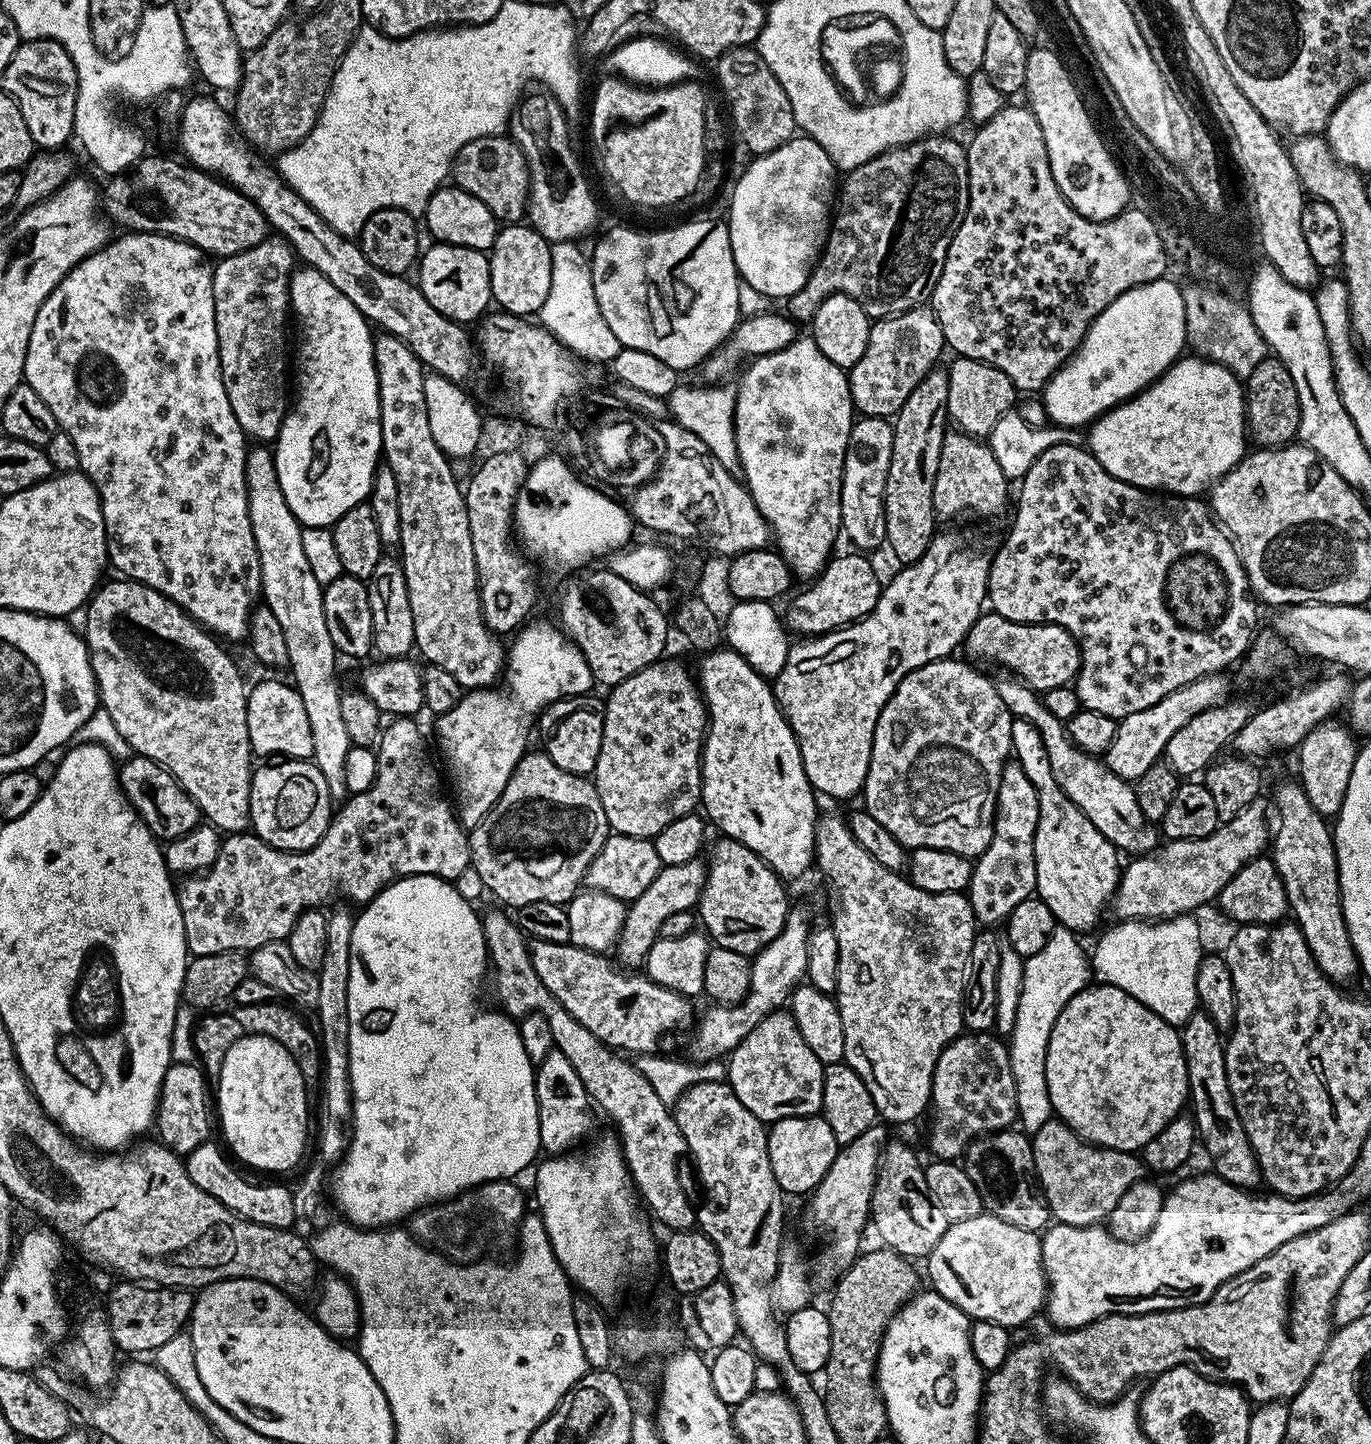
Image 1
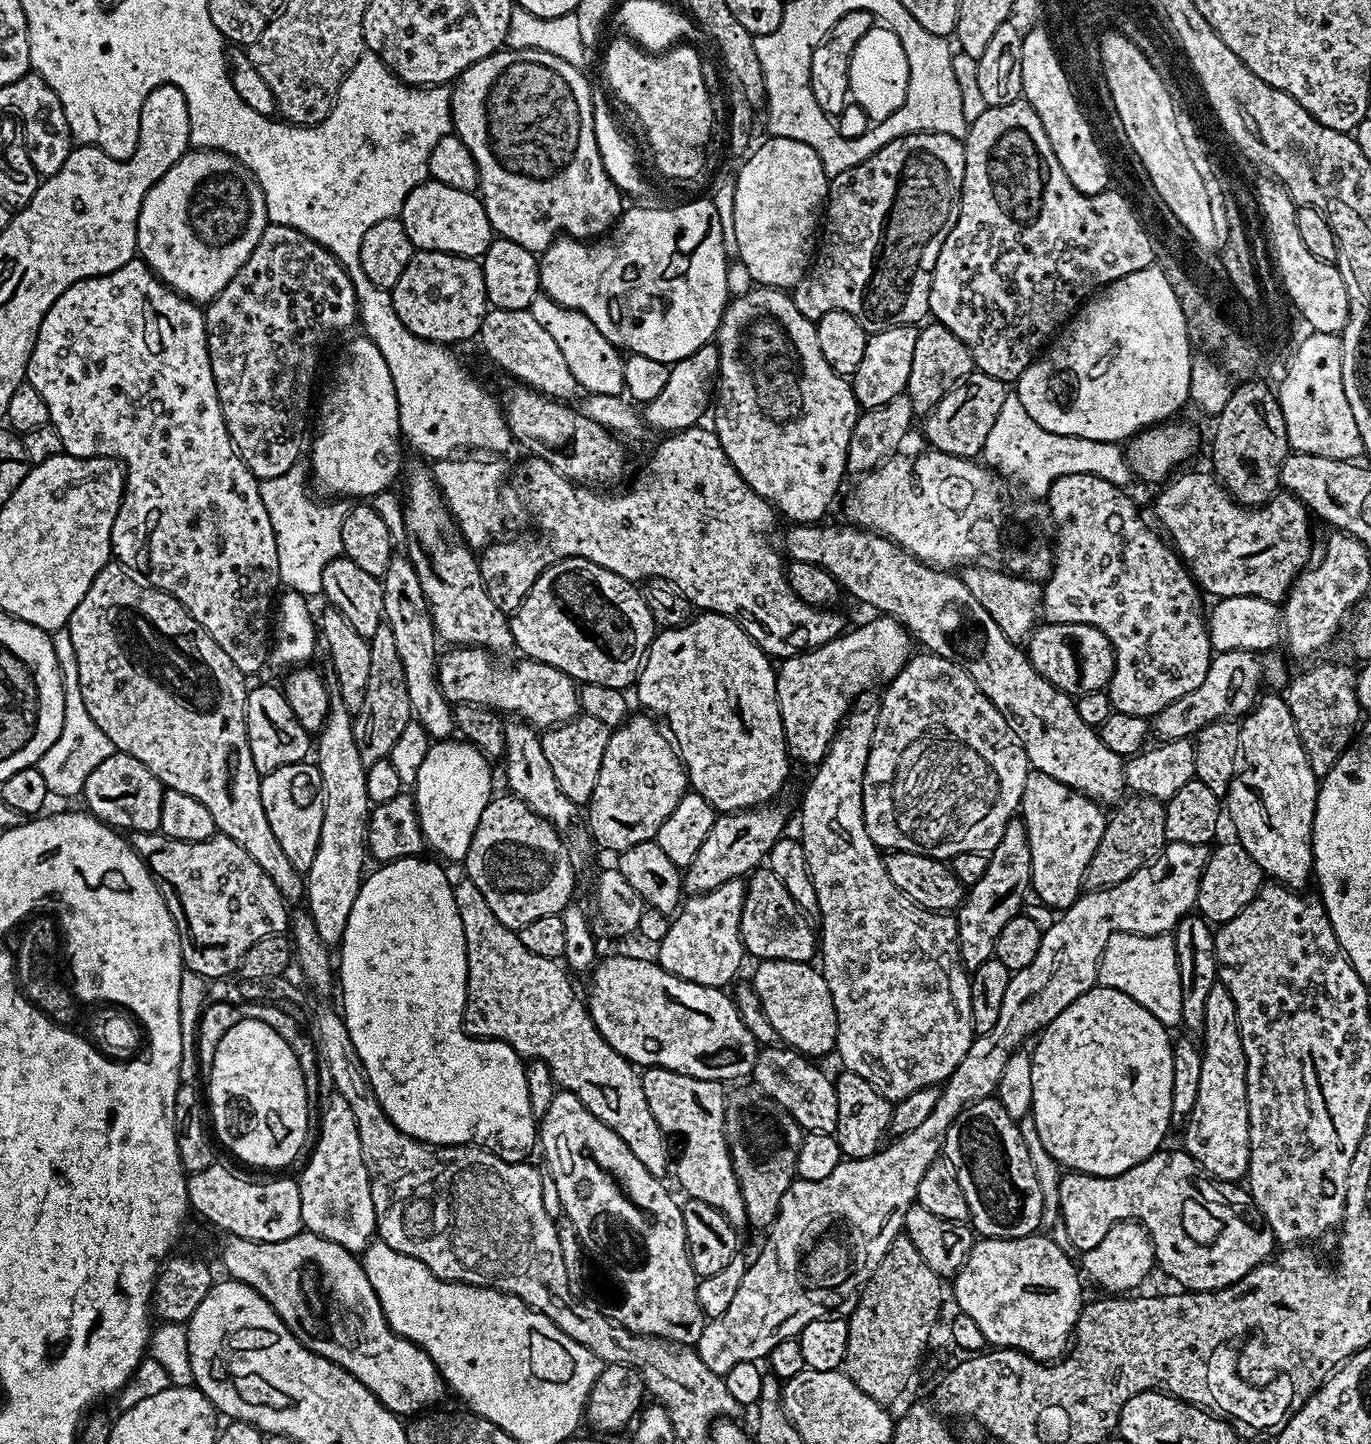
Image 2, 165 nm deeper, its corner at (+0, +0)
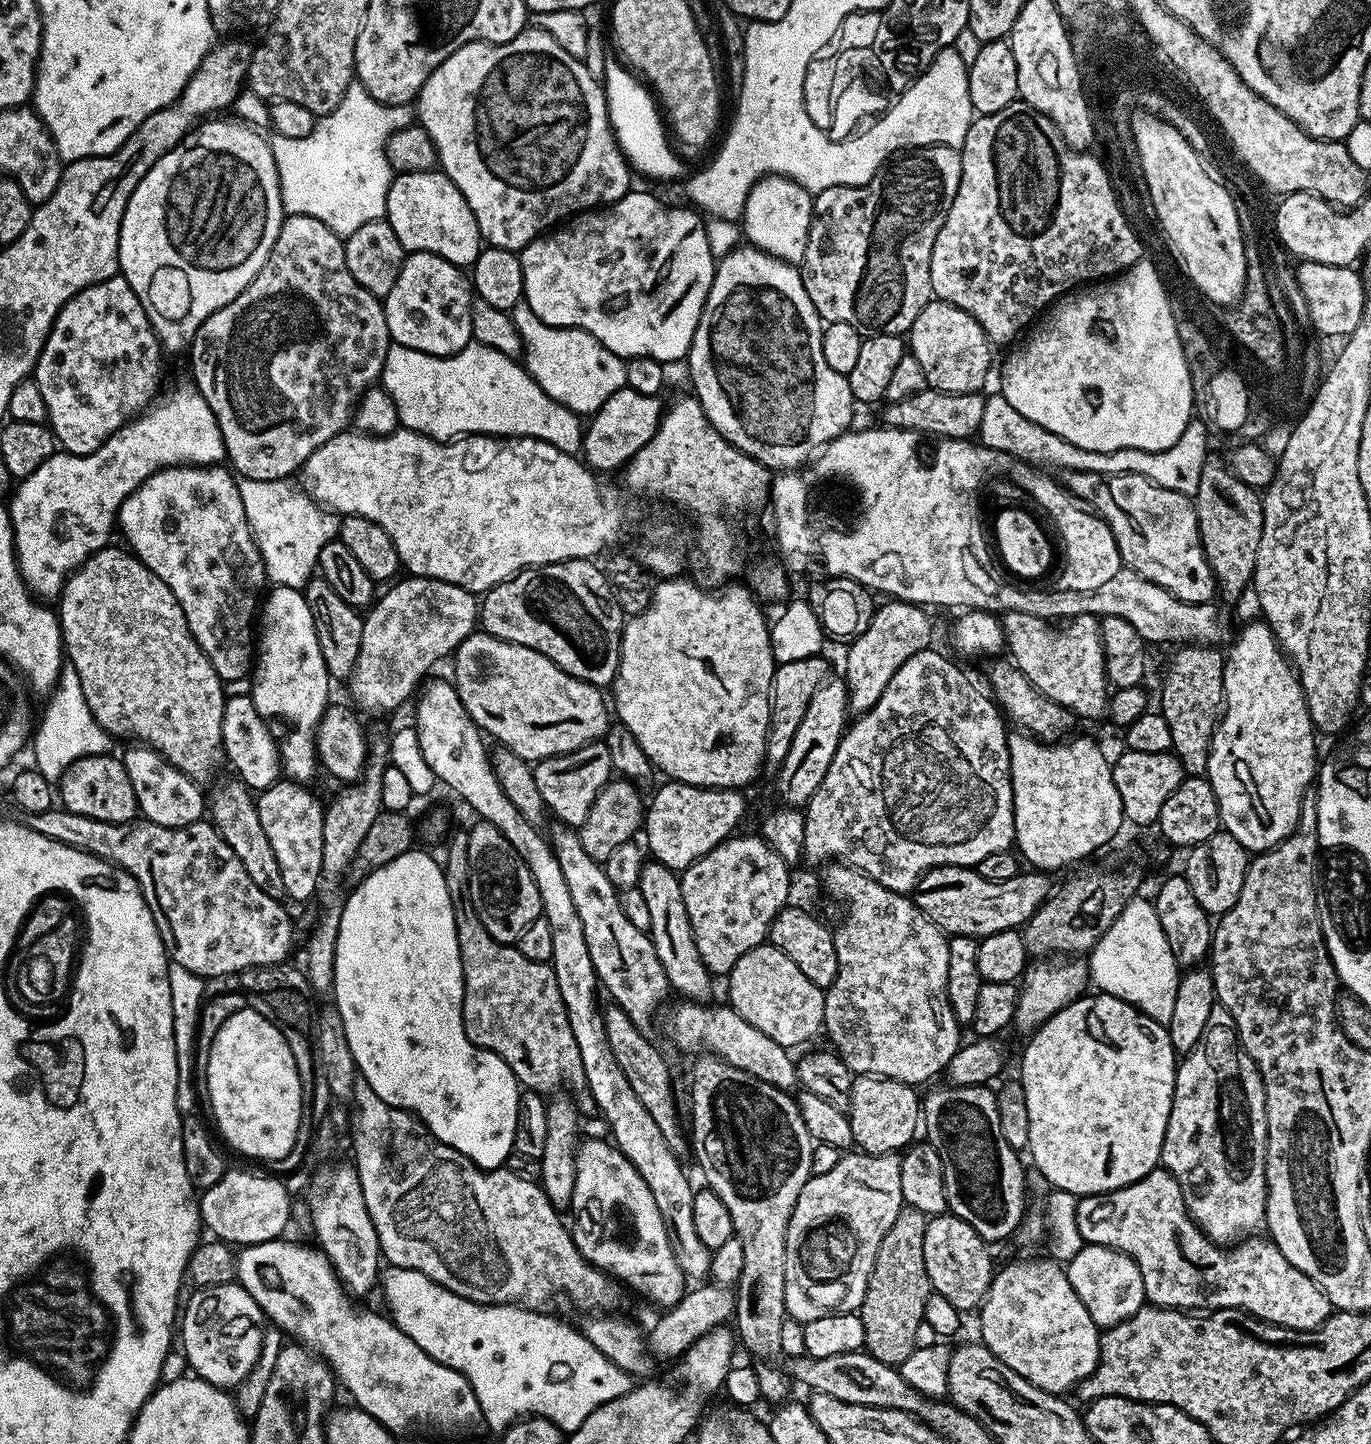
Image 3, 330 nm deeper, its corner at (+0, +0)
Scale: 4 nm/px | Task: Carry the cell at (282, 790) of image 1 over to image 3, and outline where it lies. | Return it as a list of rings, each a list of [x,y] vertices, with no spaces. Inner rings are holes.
[[[281,778],[255,797],[258,818],[262,822],[262,830],[266,830],[266,838],[270,838],[274,858],[278,858],[284,894],[289,901],[311,901],[317,895],[316,887],[322,874],[324,808],[308,791],[303,784]]]

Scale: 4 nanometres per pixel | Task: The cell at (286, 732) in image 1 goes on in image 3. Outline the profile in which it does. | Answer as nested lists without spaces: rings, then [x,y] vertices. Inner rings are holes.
[[[229,695],[225,699],[220,743],[224,745],[227,763],[232,763],[232,768],[236,771],[233,773],[249,790],[266,789],[281,779],[282,765],[276,739],[270,734],[266,722],[262,722],[251,695]]]

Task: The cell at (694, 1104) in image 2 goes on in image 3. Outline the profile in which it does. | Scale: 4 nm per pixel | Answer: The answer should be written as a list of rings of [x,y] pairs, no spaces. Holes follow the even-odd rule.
[[[618,1006],[611,1007],[603,1009],[606,1034],[610,1038],[610,1050],[614,1050],[614,1058],[618,1058],[618,1066],[622,1066],[630,1087],[634,1089],[634,1094],[638,1094],[638,1102],[642,1102],[642,1106],[650,1110],[650,1118],[658,1122],[658,1128],[666,1138],[672,1152],[679,1156],[685,1155],[688,1140],[678,1120],[670,1068],[663,1054],[644,1037],[647,1035],[641,1029],[633,1026],[627,1014]]]

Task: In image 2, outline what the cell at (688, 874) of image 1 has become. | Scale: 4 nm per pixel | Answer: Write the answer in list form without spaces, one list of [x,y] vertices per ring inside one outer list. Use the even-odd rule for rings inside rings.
[[[769,802],[755,810],[717,815],[714,826],[710,826],[710,834],[706,834],[706,842],[702,842],[698,854],[694,854],[694,862],[683,869],[683,891],[688,894],[709,892],[731,880],[747,877],[761,867],[777,851],[782,840],[780,835],[788,824],[787,814],[778,805]]]

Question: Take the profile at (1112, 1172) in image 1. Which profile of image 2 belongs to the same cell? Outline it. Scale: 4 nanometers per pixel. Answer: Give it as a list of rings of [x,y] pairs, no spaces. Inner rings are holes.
[[[1161,1150],[1150,1158],[1130,1166],[1117,1176],[1091,1176],[1085,1172],[1065,1171],[1060,1177],[1056,1193],[1060,1199],[1059,1223],[1064,1224],[1068,1240],[1080,1254],[1094,1250],[1108,1231],[1124,1220],[1134,1220],[1148,1232],[1152,1240],[1152,1249],[1156,1255],[1156,1264],[1172,1280],[1177,1280],[1181,1289],[1190,1292],[1216,1292],[1219,1288],[1238,1282],[1250,1270],[1265,1263],[1273,1255],[1274,1237],[1264,1217],[1250,1198],[1244,1198],[1240,1208],[1232,1204],[1228,1196],[1220,1193],[1221,1185],[1205,1174],[1189,1152]]]

